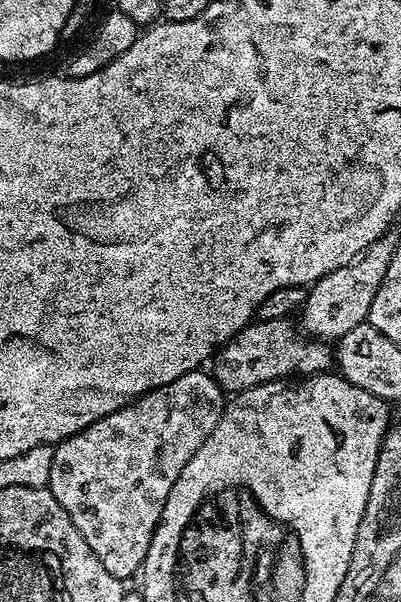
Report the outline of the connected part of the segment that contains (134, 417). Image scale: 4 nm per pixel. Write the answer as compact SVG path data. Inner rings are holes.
M206 370L190 371L169 385L161 385L145 393L121 409L93 421L81 433L73 433L65 441L54 444L53 469L49 469L47 490L57 497L57 505L69 513L69 521L77 525L77 533L85 537L89 549L97 553L97 561L121 581L127 581L130 575L140 574L153 533L161 521L165 501L169 501L169 489L181 477L181 469L201 449L205 437L213 433L217 421L225 406L225 392Z

